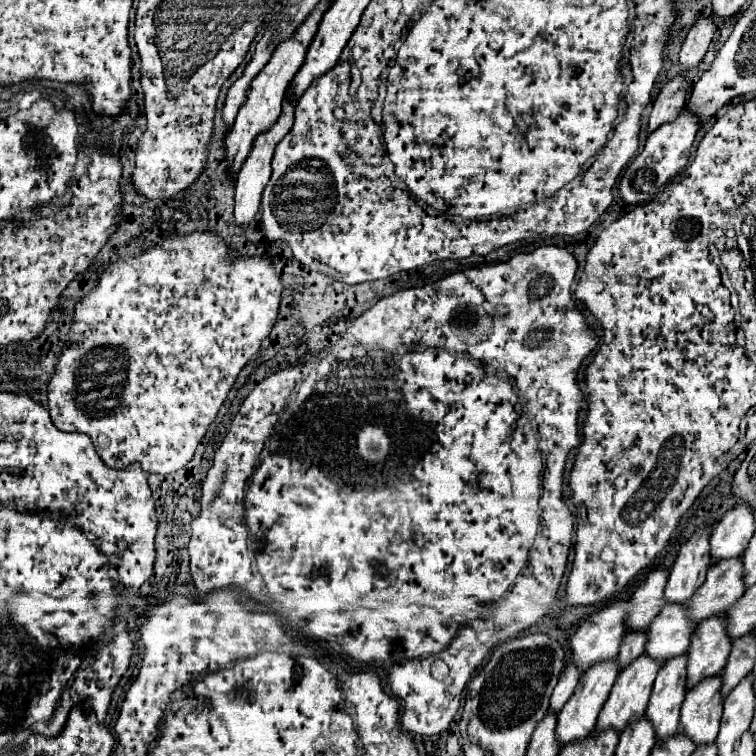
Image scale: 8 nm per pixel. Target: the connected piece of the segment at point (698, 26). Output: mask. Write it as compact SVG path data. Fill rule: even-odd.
M702 16L694 22L694 26L690 28L690 32L682 44L682 50L680 50L680 64L686 70L694 68L704 58L714 32L716 32L716 24L712 18Z

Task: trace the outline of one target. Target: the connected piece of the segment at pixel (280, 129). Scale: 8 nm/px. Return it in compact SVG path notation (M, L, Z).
M288 96L282 102L282 114L278 116L278 120L272 124L270 130L260 132L252 144L252 150L248 154L248 158L244 160L240 172L238 172L238 180L236 180L236 224L250 224L256 216L256 212L260 210L260 200L262 200L262 188L268 184L270 180L270 160L274 154L276 144L290 132L292 124L294 124L294 104L290 104L292 100L288 100Z

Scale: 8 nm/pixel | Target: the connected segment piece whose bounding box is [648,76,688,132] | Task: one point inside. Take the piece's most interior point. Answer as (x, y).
(672, 97)

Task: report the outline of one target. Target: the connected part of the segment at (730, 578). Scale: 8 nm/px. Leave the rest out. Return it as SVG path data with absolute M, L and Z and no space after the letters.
M742 556L718 560L710 566L706 582L692 594L688 602L688 618L698 624L708 616L728 612L728 608L746 592Z

